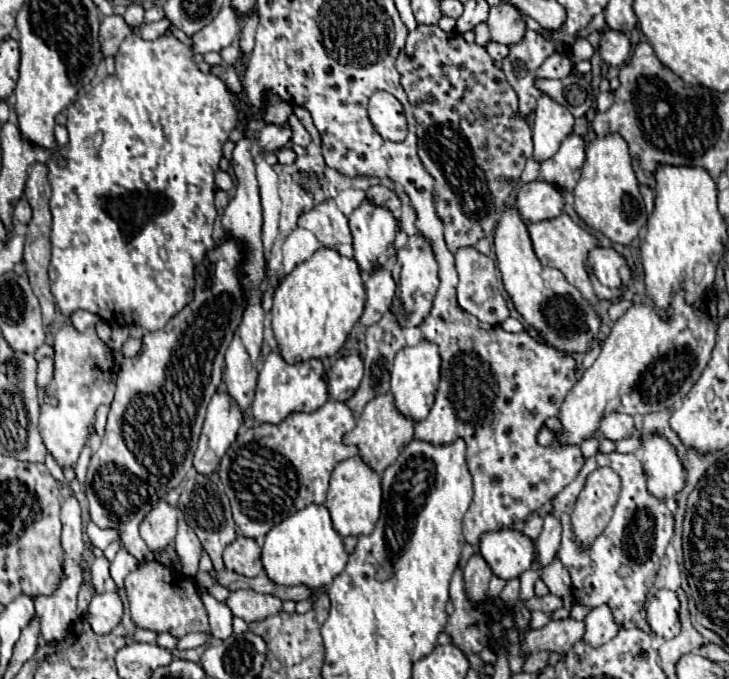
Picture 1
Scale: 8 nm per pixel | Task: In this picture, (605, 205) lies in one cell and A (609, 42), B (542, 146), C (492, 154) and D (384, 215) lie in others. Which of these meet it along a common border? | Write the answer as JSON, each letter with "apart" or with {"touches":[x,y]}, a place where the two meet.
{"A":"apart","B":"apart","C":"apart","D":"apart"}

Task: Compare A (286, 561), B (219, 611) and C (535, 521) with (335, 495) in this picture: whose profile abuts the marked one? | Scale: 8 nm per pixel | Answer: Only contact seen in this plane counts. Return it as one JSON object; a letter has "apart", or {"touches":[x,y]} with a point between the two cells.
{"A":{"touches":[331,521]},"B":"apart","C":"apart"}

